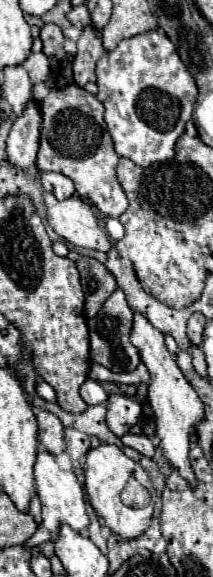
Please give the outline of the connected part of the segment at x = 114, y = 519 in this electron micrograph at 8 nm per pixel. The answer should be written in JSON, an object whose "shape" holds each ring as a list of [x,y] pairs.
{"shape":[[[100,444],[98,448],[94,450],[88,450],[86,454],[86,460],[84,460],[84,476],[86,476],[86,494],[88,494],[88,500],[96,512],[96,516],[100,518],[100,522],[110,528],[116,536],[120,536],[122,540],[136,540],[140,538],[146,528],[150,526],[152,522],[152,512],[154,512],[154,502],[150,502],[146,508],[128,508],[120,502],[120,492],[124,488],[124,484],[128,482],[130,476],[134,476],[140,484],[144,484],[148,490],[154,492],[154,488],[150,486],[150,478],[148,474],[142,470],[142,466],[138,466],[136,462],[132,462],[128,456],[124,456],[124,452],[118,448],[118,446],[112,446],[112,444]]]}

